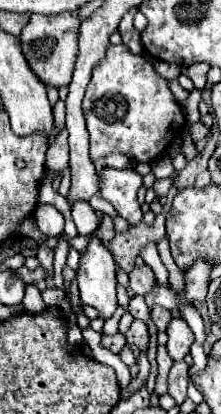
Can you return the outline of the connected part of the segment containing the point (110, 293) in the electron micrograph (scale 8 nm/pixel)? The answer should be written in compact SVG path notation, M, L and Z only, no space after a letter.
M97 238L81 254L81 266L77 272L81 300L99 312L101 320L107 320L117 310L115 294L115 262L105 244Z

